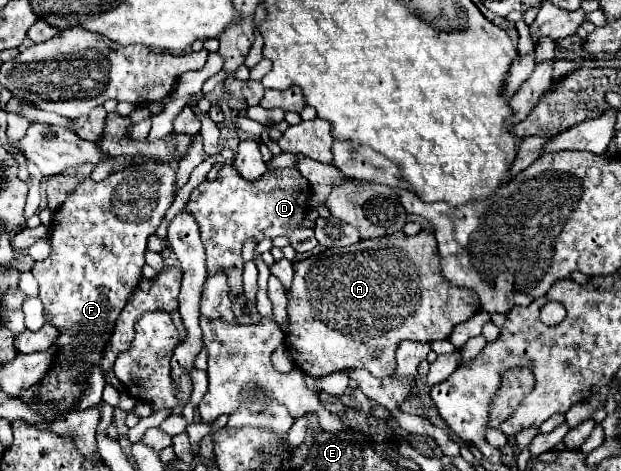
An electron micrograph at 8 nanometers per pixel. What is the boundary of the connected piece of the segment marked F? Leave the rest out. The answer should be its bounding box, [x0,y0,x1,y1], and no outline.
[25,157,179,423]

